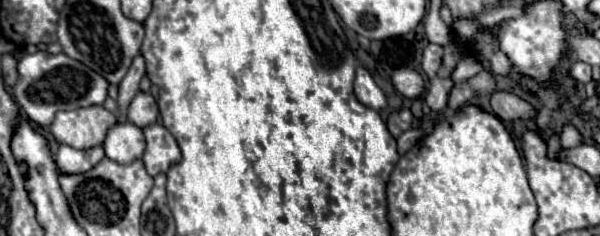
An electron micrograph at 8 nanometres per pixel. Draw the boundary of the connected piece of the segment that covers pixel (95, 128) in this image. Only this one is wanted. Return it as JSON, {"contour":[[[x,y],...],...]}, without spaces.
{"contour":[[[92,105],[74,111],[58,111],[50,125],[58,143],[66,143],[74,149],[90,149],[104,143],[106,129],[116,123],[116,115],[102,105]]]}

